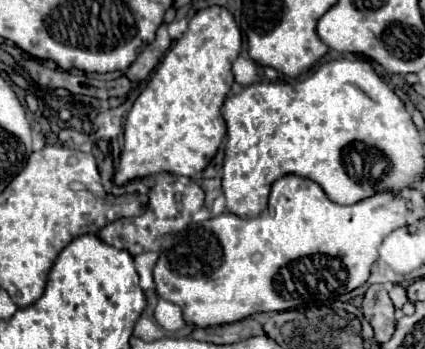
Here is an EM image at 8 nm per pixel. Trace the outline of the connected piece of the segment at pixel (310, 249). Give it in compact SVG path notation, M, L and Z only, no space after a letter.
M289 174L289 176L283 176L279 178L277 182L273 182L271 186L271 194L269 194L269 206L267 210L264 210L257 216L257 218L241 218L241 216L235 216L231 212L225 212L213 220L205 220L201 224L191 224L187 230L175 234L171 238L171 242L165 246L165 250L161 252L157 264L155 264L155 270L153 270L153 276L155 276L155 286L157 286L157 294L163 298L163 300L169 300L177 306L181 306L183 310L183 318L185 322L193 324L193 326L217 326L217 324L227 324L227 322L237 322L237 320L243 320L247 316L253 316L253 314L259 314L259 312L283 312L283 310L295 310L295 308L307 308L307 306L319 306L323 302L329 302L329 300L335 300L337 296L341 294L347 294L355 288L359 288L363 282L367 282L369 278L369 272L371 272L371 266L377 262L379 258L379 244L383 242L383 238L405 226L405 214L409 212L407 208L407 200L391 190L383 190L379 194L373 194L371 198L363 198L363 202L355 202L351 206L341 206L341 204L335 204L331 202L325 192L321 190L319 184L315 184L313 180L307 180L307 178L301 178L301 176L295 176L295 174Z

